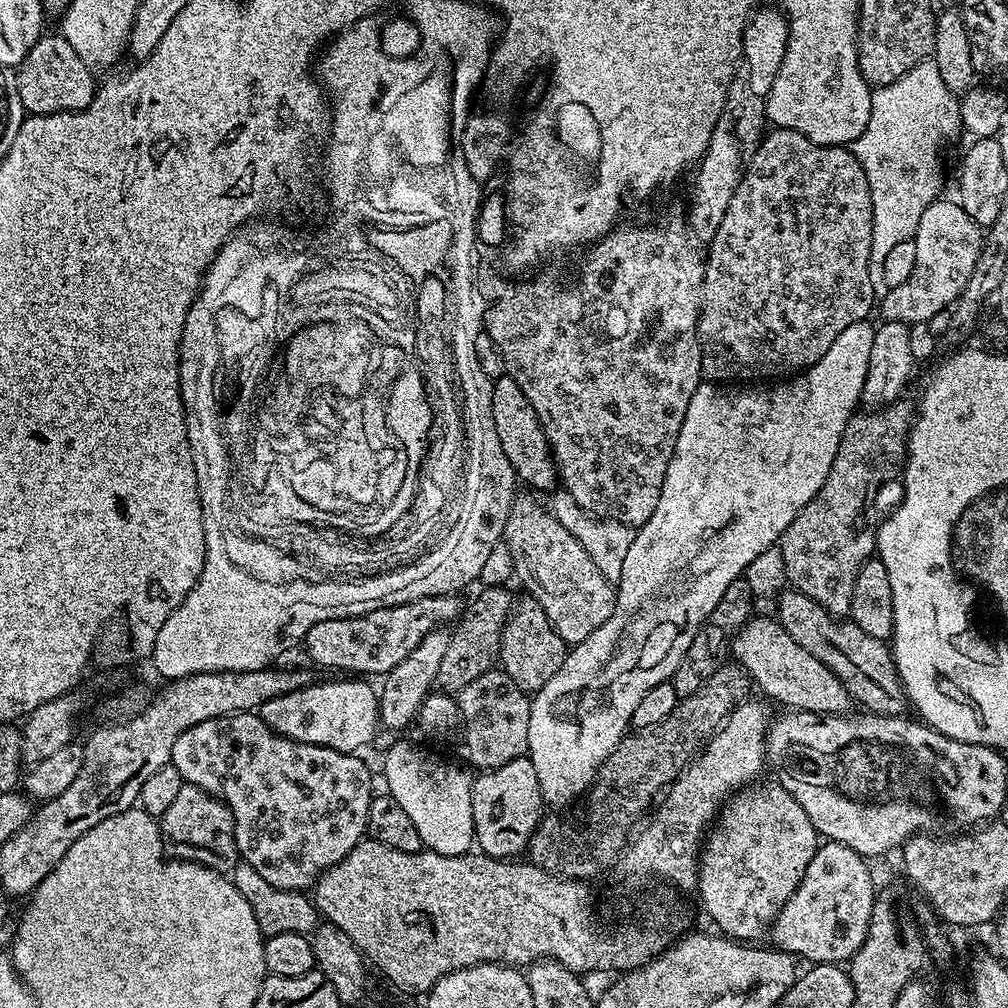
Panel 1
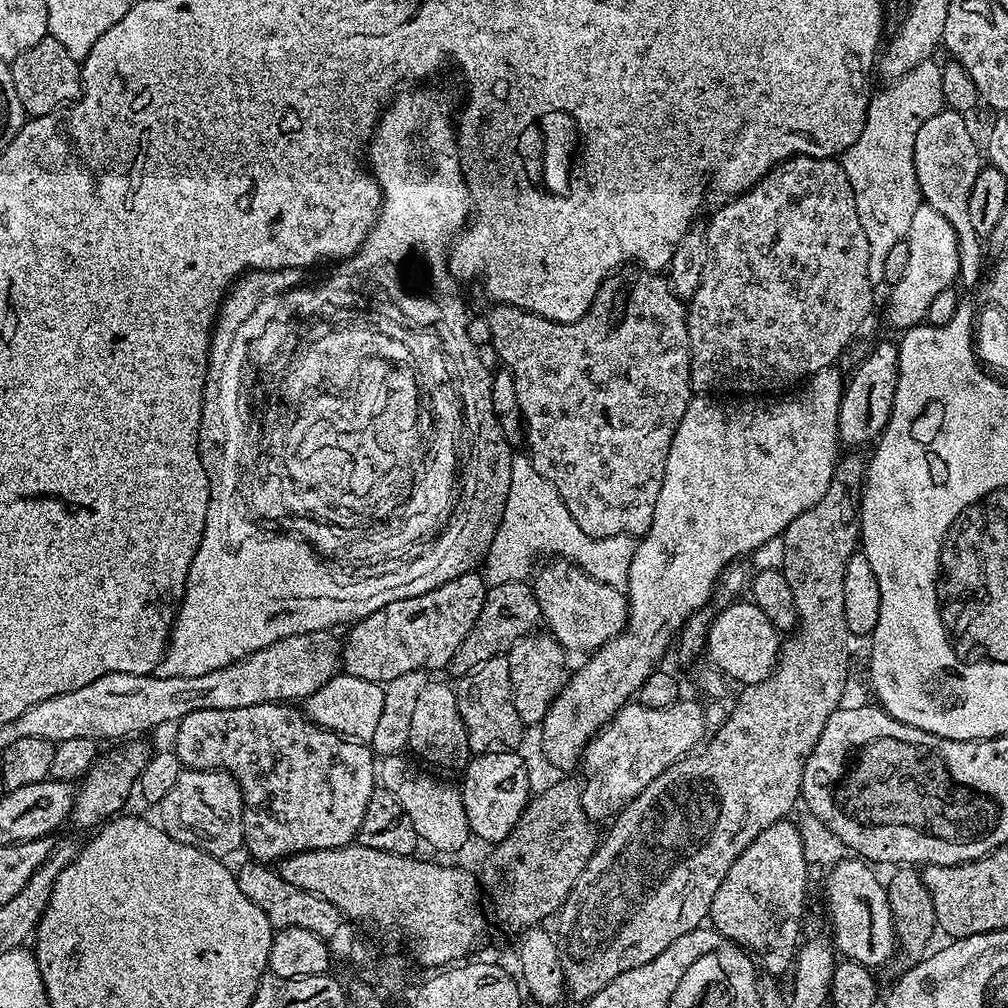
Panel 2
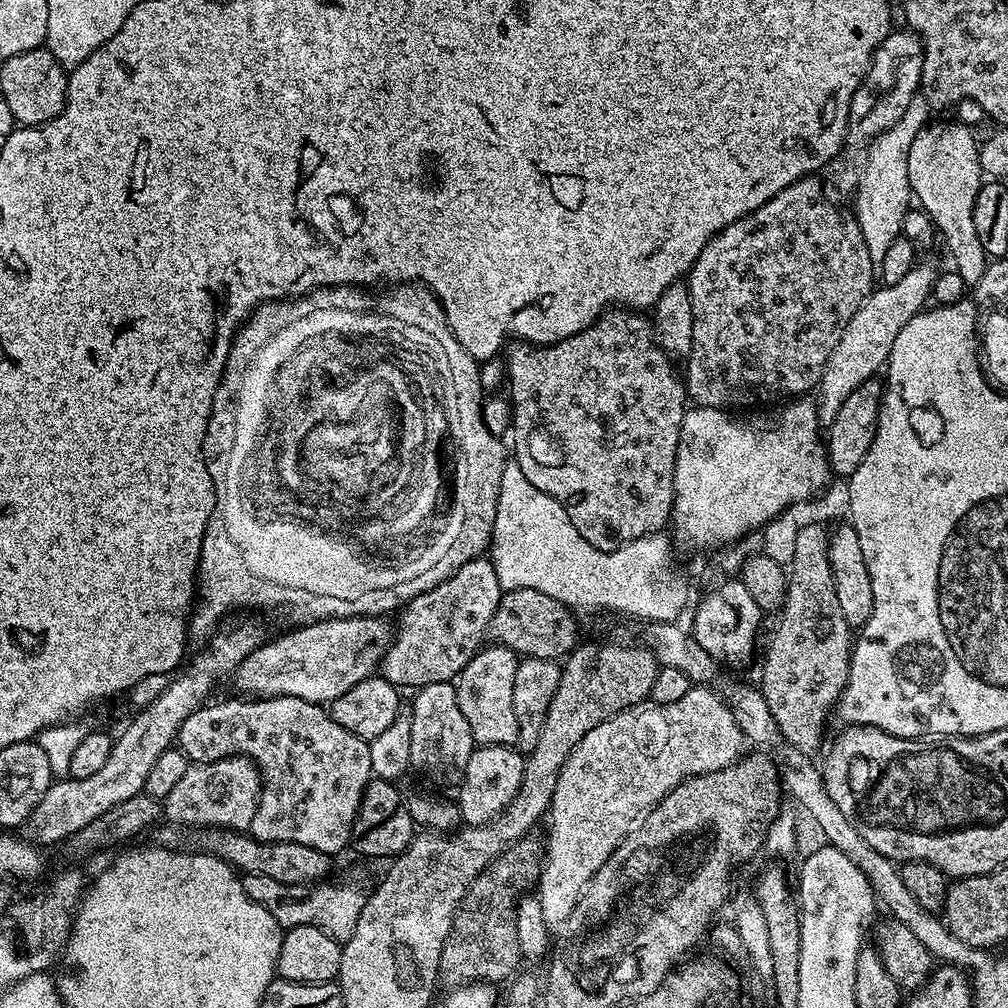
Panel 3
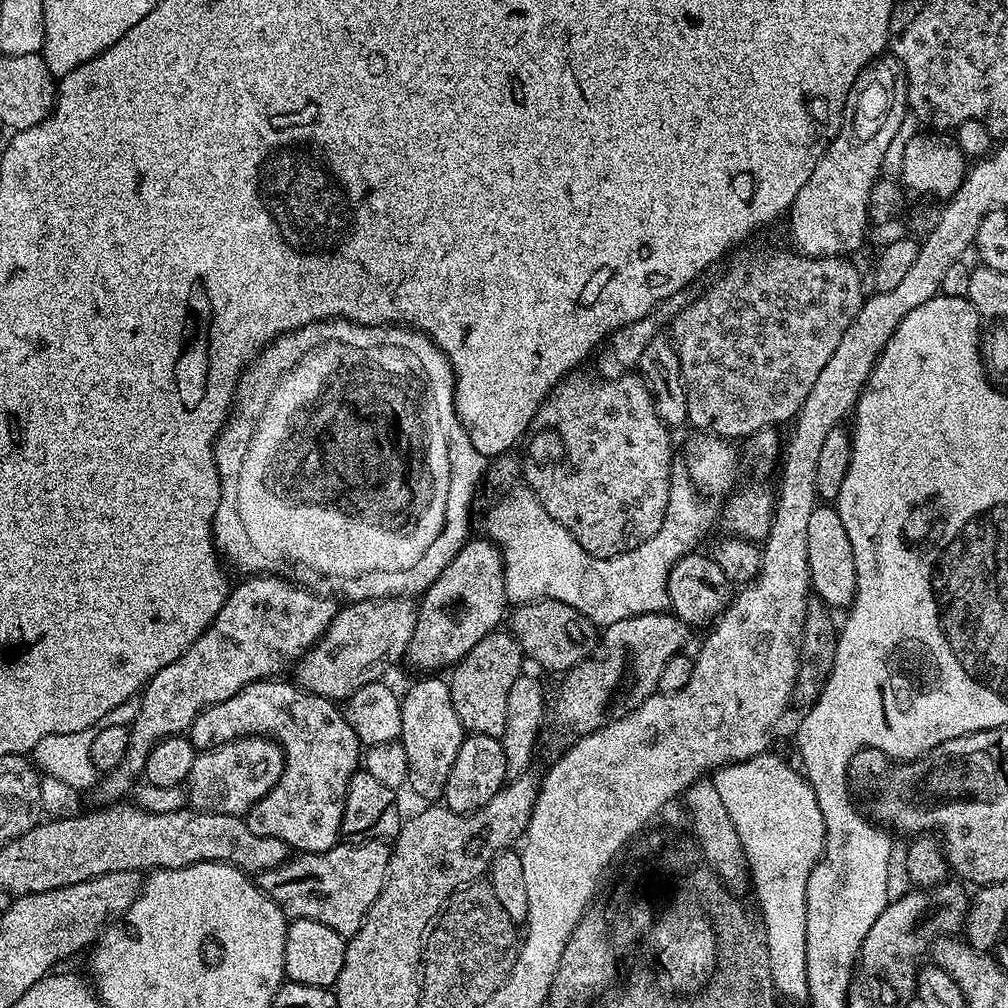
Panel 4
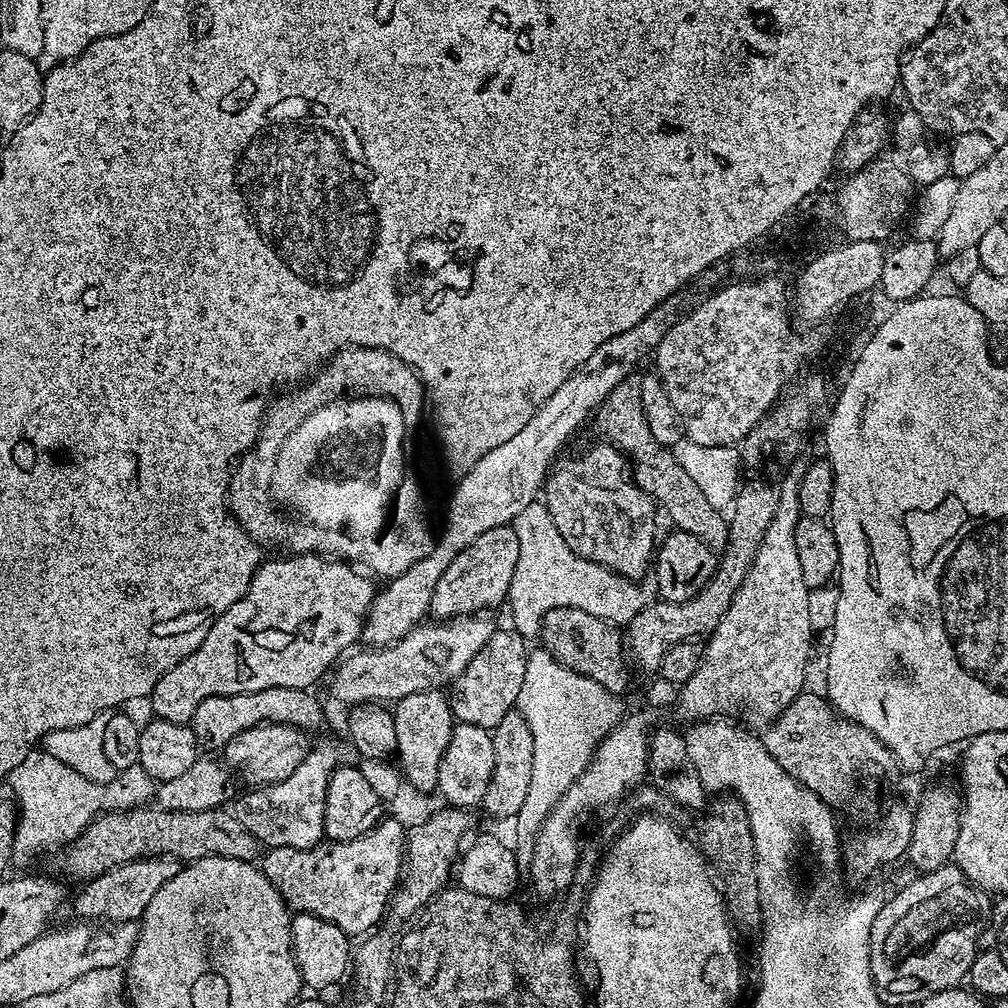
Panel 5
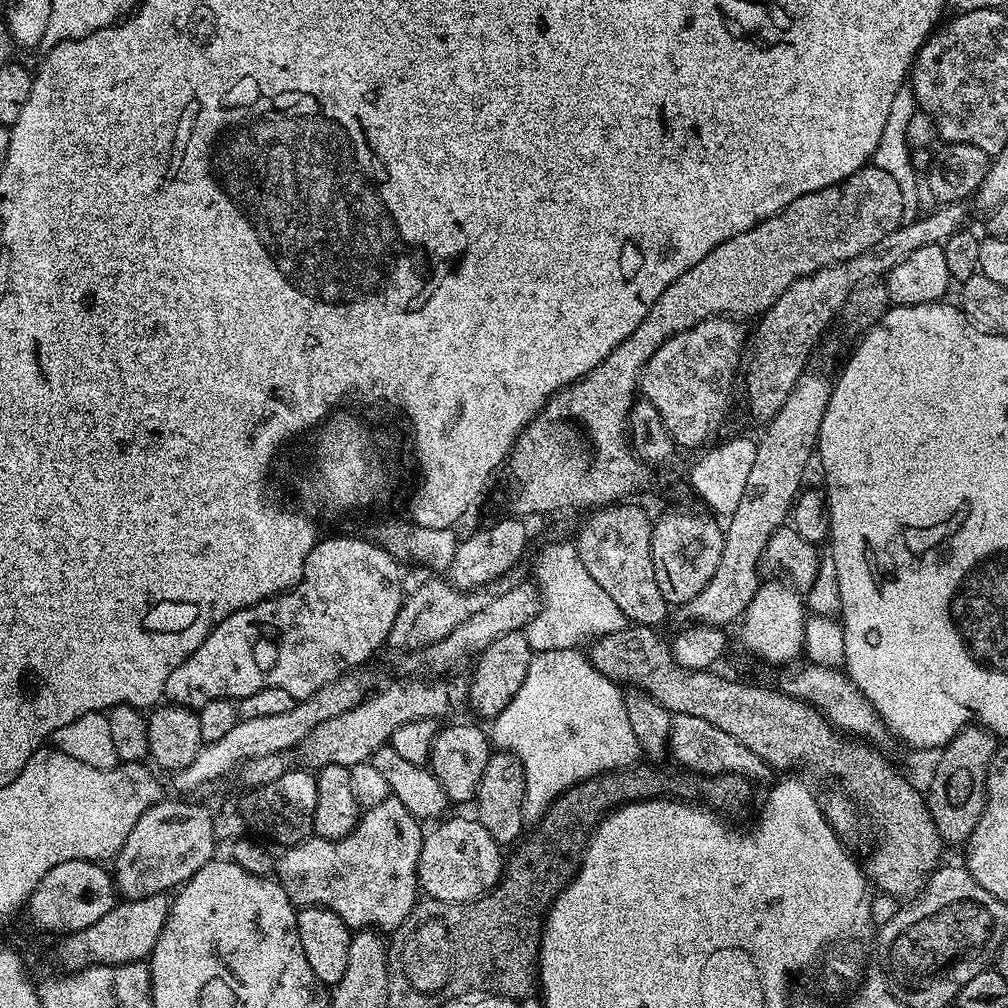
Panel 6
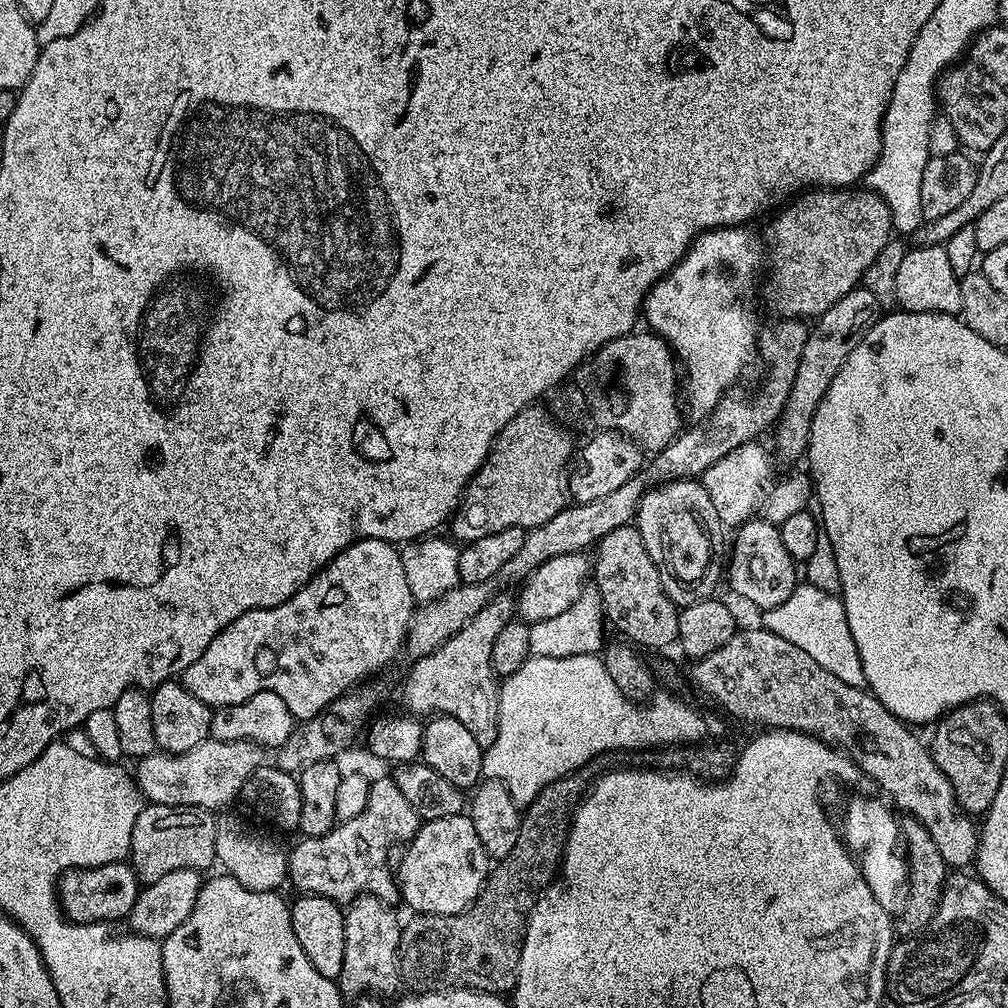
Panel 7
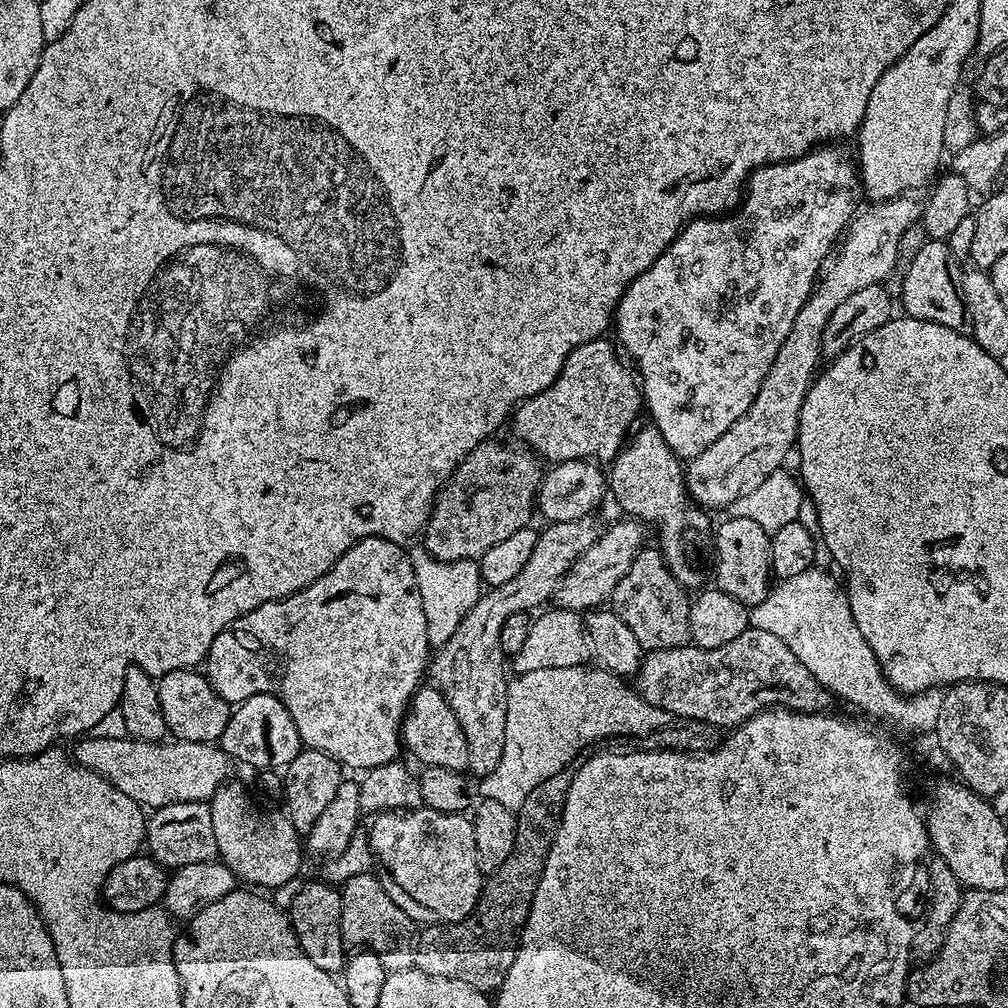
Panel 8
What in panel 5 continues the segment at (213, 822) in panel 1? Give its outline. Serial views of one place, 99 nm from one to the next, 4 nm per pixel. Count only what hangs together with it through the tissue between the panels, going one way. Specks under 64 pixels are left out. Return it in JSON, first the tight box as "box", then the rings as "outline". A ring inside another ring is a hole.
{"box":[222,724,310,786],"outline":[[[256,724],[253,728],[242,730],[237,736],[230,738],[230,742],[222,749],[222,756],[225,756],[223,759],[229,769],[237,773],[240,771],[244,775],[246,783],[269,786],[288,779],[307,759],[310,751],[308,736],[309,733],[305,729],[295,728],[289,724]]]}

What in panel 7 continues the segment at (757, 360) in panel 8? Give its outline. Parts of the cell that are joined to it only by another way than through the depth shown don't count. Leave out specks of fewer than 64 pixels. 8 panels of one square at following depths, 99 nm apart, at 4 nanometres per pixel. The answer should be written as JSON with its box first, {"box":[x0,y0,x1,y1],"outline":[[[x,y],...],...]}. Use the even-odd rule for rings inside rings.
{"box":[642,227,762,422],"outline":[[[751,227],[713,228],[700,233],[692,241],[685,256],[669,270],[644,297],[642,320],[655,332],[682,365],[682,404],[696,422],[707,420],[718,402],[744,376],[744,371],[758,360],[758,341],[762,324],[756,321],[751,309],[752,283],[762,264],[762,240],[751,232]],[[716,320],[724,320],[724,352],[720,352],[720,332]]]}

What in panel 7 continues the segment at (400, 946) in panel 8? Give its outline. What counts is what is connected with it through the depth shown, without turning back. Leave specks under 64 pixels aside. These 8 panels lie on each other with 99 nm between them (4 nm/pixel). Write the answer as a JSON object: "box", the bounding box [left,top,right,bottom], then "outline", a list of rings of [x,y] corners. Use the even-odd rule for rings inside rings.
{"box":[338,896,402,998],"outline":[[[359,896],[357,900],[353,900],[347,905],[344,914],[346,955],[342,957],[342,974],[338,981],[341,996],[345,998],[359,998],[369,994],[379,994],[381,997],[388,998],[388,995],[396,987],[401,987],[400,934],[402,931],[402,920],[396,917],[396,910],[393,905],[384,904],[373,896]]]}

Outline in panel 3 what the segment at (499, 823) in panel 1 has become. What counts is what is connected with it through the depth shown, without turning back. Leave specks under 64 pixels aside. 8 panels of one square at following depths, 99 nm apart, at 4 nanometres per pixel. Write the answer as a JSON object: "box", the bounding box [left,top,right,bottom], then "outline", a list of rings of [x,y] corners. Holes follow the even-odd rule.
{"box":[458,744,525,825],"outline":[[[503,744],[502,746],[473,747],[470,762],[466,762],[464,776],[458,785],[460,800],[460,818],[465,825],[488,824],[495,816],[508,811],[514,794],[521,785],[522,770],[525,757],[515,747]]]}

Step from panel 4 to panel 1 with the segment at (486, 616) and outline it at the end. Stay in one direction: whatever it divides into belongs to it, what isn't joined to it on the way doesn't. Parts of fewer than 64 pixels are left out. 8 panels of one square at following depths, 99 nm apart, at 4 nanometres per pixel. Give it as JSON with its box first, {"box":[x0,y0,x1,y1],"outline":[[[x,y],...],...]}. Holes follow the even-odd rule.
{"box":[302,595,462,677],"outline":[[[459,595],[418,598],[389,608],[373,607],[361,616],[350,618],[330,617],[326,622],[314,622],[305,634],[302,644],[308,647],[308,656],[320,668],[337,668],[340,674],[363,674],[379,677],[387,674],[426,634],[451,625],[461,615],[462,600]]]}

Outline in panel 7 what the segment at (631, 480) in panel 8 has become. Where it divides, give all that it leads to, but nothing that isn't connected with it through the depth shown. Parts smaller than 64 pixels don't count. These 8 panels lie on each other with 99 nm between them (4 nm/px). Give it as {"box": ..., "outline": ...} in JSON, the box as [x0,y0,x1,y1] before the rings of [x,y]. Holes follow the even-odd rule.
{"box":[634,479,726,605],"outline":[[[699,479],[669,480],[667,484],[649,488],[640,500],[634,526],[642,534],[642,542],[646,542],[646,554],[650,554],[654,566],[658,566],[666,594],[676,605],[707,600],[715,593],[712,591],[722,584],[722,573],[726,568],[726,528],[720,523],[714,505],[710,502],[710,494],[706,494]]]}

